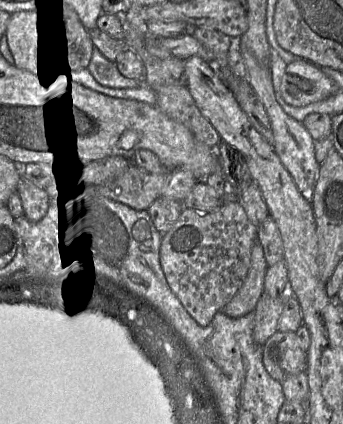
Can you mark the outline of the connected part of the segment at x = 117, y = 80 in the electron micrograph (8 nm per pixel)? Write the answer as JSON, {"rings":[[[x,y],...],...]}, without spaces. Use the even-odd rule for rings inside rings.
{"rings":[[[94,47],[88,72],[101,85],[115,89],[138,88],[144,84],[143,80],[128,79],[121,75],[115,63],[106,59]]]}

